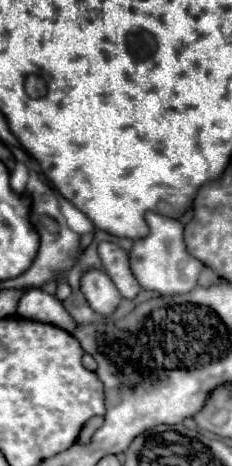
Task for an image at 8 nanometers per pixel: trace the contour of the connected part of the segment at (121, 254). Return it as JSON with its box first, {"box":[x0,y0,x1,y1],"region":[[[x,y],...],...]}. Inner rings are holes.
{"box":[98,242,140,300],"region":[[[102,242],[98,246],[98,254],[104,264],[104,272],[110,276],[110,280],[116,284],[122,298],[134,300],[140,292],[140,284],[132,276],[128,268],[128,252],[124,252],[120,246],[112,242]]]}

